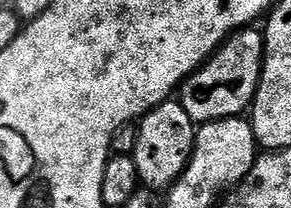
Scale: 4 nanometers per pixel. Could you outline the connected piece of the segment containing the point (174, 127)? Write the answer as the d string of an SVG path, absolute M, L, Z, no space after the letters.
M171 98L156 106L142 117L137 125L138 137L133 158L136 162L138 179L147 189L163 188L169 190L184 174L194 153L196 126L177 99Z

